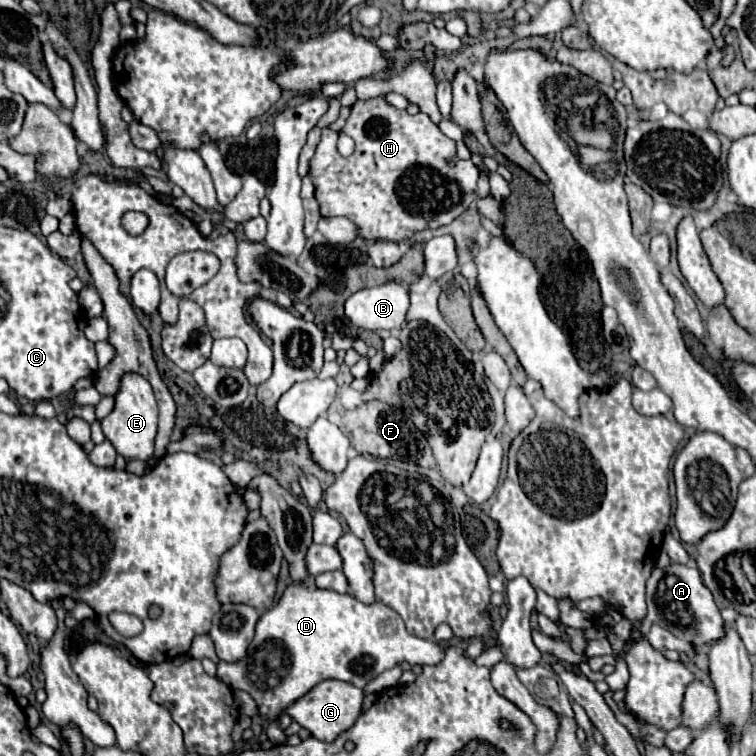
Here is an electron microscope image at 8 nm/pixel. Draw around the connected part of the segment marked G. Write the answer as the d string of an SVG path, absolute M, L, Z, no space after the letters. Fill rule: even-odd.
M323 680L317 684L311 692L307 692L303 698L299 698L295 704L287 708L287 714L299 722L303 728L307 728L317 740L333 742L341 732L349 730L355 720L361 714L365 700L365 692L353 684L345 684L341 680Z

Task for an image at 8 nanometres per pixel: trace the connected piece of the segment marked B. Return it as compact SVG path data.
M387 282L375 288L363 288L345 302L345 316L351 324L379 332L397 330L405 322L409 308L409 288L397 282Z

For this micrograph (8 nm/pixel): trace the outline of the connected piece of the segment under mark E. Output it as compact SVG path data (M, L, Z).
M125 374L121 388L115 394L115 408L109 416L101 420L105 438L115 446L115 450L127 460L151 460L155 454L155 436L157 436L157 400L153 396L151 384L137 374Z

